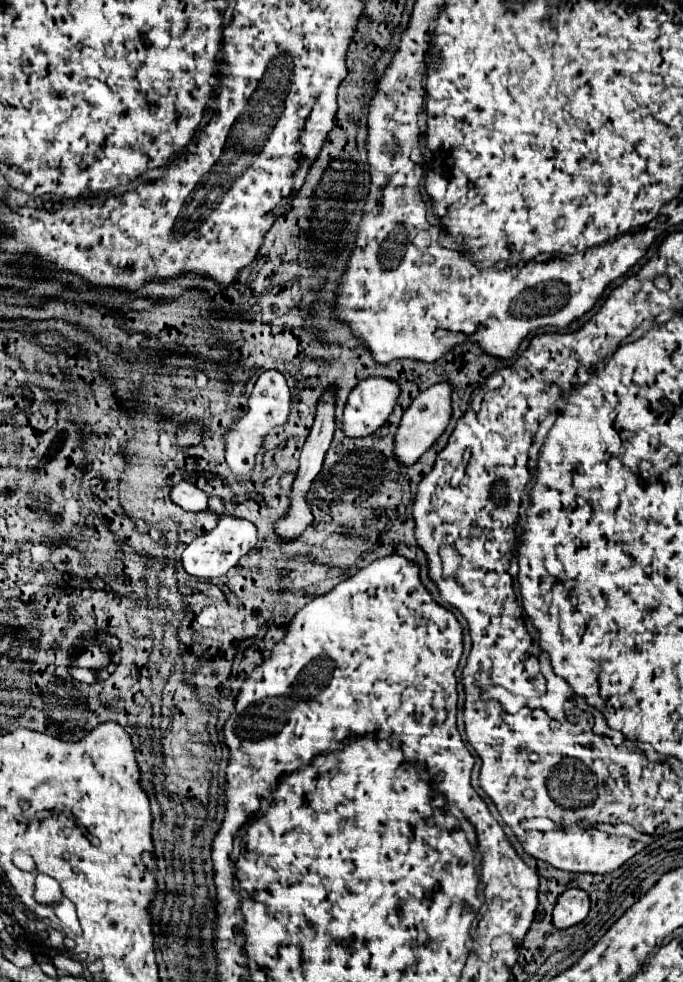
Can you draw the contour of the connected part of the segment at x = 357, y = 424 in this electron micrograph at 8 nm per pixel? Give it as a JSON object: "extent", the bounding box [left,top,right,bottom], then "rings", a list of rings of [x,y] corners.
{"extent":[342,378,400,438],"rings":[[[364,378],[354,386],[344,408],[342,428],[346,436],[362,438],[378,430],[392,414],[400,388],[390,378]]]}

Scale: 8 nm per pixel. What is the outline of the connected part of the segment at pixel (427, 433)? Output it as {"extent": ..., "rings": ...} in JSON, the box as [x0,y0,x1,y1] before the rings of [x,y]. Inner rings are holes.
{"extent":[396,382,452,464],"rings":[[[438,382],[436,386],[430,386],[418,398],[410,404],[410,408],[404,412],[398,432],[396,432],[396,458],[402,464],[414,464],[446,430],[452,416],[452,386],[448,382]]]}

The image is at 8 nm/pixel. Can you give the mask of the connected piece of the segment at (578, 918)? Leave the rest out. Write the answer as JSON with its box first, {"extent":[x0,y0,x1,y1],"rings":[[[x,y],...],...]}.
{"extent":[552,888,590,930],"rings":[[[578,888],[564,890],[558,896],[554,912],[552,912],[554,926],[560,930],[570,928],[570,926],[582,922],[588,916],[588,910],[590,910],[590,898],[584,890],[578,890]]]}

